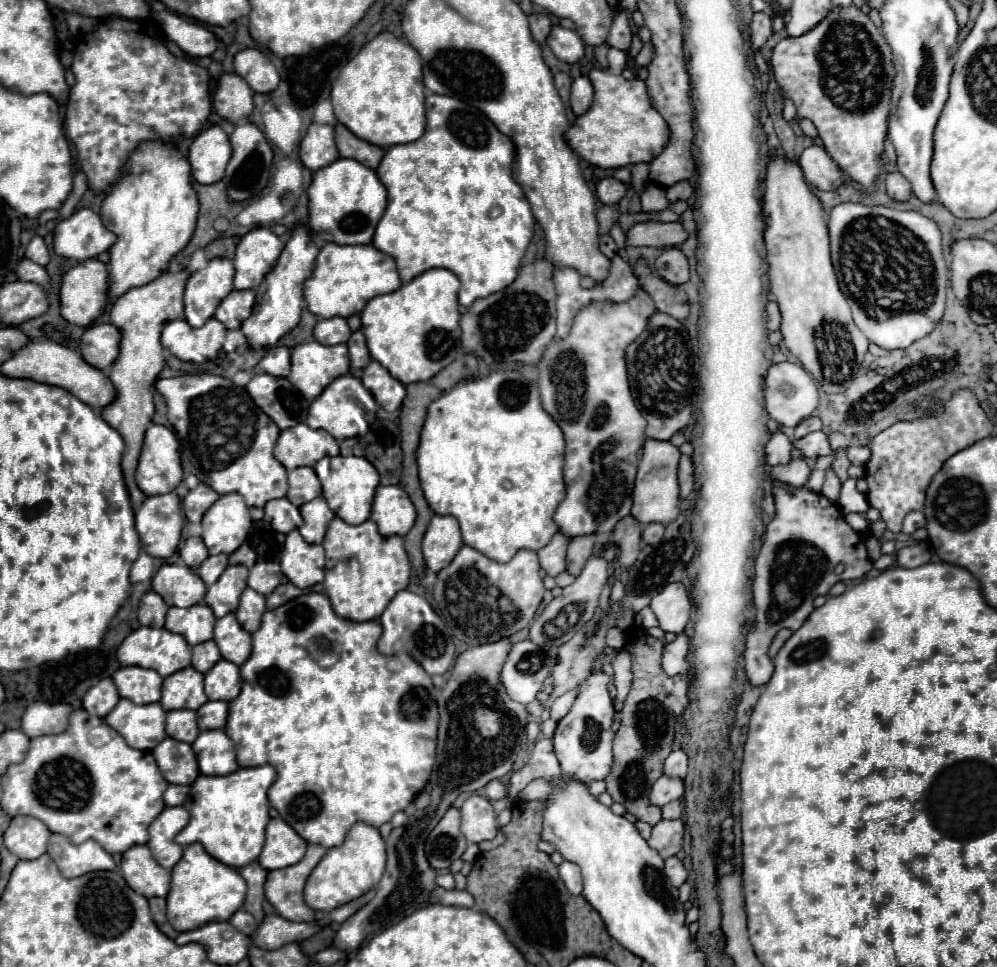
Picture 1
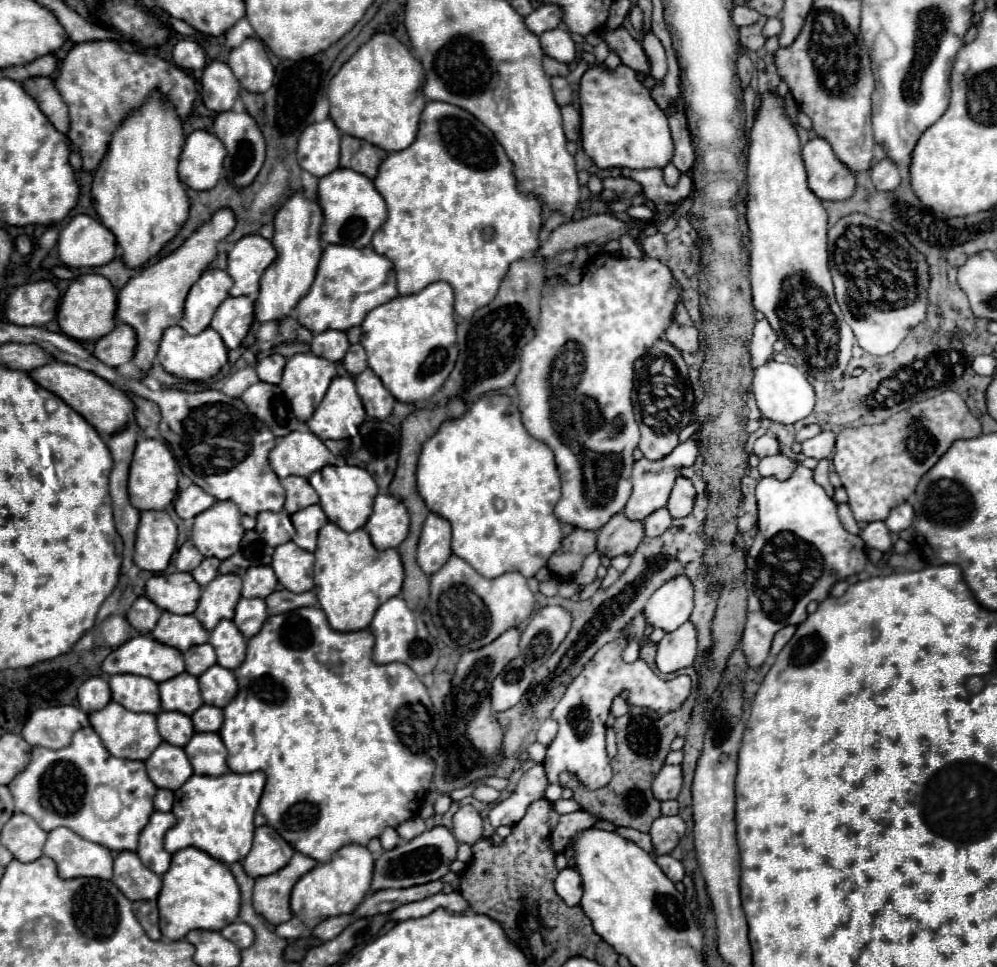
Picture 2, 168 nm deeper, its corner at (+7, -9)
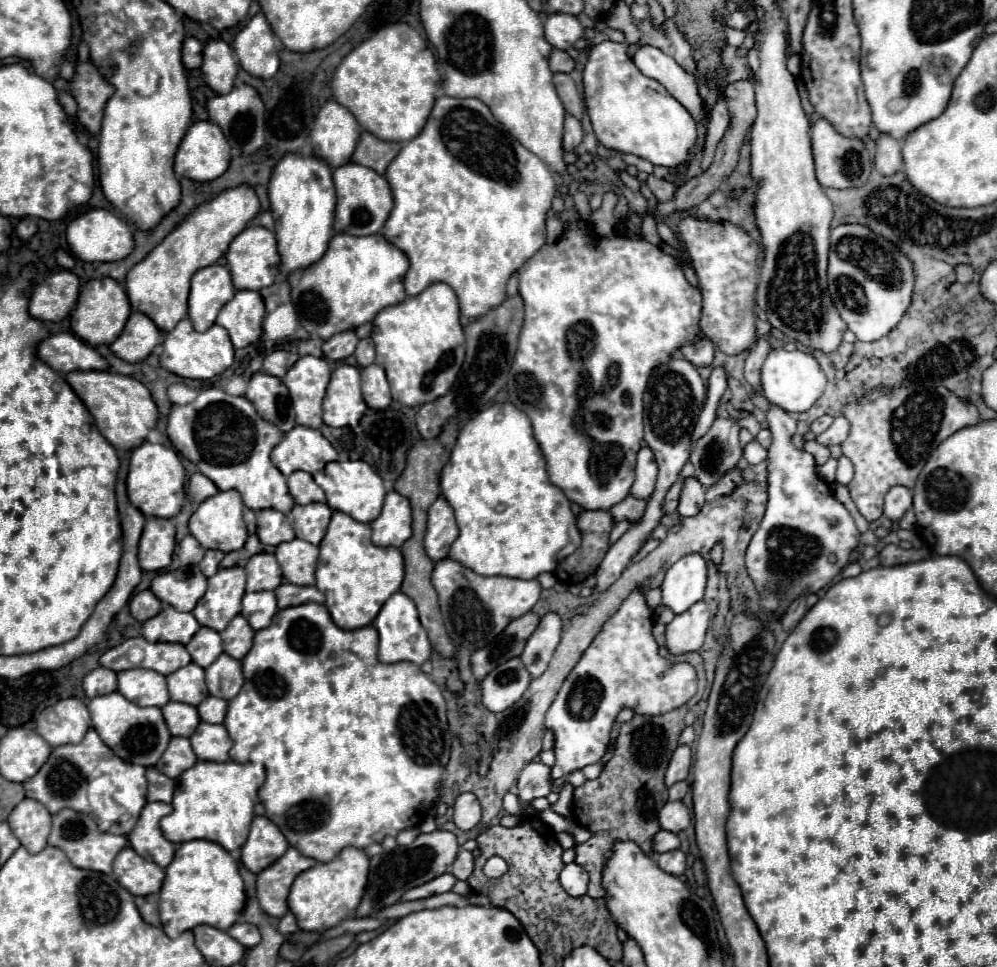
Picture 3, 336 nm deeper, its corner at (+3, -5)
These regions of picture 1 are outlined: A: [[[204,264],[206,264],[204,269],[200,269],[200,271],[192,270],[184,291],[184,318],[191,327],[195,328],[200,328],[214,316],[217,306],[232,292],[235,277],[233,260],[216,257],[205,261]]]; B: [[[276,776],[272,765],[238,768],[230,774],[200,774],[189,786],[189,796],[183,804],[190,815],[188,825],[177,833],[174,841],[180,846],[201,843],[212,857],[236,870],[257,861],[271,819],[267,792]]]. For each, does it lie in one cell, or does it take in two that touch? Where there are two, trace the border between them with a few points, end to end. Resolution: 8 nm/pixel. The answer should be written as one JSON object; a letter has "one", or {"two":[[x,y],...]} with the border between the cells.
{"A":"one","B":"one"}

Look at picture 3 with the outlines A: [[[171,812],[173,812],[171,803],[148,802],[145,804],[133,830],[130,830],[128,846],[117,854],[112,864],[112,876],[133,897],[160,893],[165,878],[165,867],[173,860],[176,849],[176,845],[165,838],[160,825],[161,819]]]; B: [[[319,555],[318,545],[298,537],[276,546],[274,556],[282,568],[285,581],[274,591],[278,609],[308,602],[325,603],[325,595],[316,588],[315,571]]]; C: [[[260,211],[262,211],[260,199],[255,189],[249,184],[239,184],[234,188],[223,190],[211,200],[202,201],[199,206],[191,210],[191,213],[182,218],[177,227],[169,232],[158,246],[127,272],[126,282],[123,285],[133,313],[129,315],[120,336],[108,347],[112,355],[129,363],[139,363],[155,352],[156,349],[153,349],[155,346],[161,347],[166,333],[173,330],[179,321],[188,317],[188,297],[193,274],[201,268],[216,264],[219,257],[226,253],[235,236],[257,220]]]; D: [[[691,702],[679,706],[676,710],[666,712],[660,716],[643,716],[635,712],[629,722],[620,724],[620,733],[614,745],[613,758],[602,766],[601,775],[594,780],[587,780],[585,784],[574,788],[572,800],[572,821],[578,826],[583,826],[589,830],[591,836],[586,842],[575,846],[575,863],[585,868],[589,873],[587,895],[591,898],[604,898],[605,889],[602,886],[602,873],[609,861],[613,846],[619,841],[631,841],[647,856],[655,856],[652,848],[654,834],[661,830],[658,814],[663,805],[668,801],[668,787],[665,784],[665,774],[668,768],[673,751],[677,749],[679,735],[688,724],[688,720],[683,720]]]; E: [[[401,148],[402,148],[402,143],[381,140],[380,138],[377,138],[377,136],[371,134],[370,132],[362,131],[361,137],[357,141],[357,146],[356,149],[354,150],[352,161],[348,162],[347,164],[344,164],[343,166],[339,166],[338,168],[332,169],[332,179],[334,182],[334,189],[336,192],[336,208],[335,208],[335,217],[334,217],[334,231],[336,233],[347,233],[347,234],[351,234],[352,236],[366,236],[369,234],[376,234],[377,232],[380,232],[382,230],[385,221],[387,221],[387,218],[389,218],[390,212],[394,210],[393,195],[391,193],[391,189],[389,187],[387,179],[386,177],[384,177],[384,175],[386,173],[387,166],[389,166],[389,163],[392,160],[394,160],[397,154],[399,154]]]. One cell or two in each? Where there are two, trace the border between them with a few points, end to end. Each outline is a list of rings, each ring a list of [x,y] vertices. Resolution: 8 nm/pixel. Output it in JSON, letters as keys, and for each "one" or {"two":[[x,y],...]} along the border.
{"A":{"two":[[128,845],[140,855],[150,861],[154,861],[164,869]]},"B":{"two":[[285,582],[300,584],[315,585]]},"C":{"two":[[133,312],[137,310],[144,313],[165,333]]},"D":"one","E":{"two":[[352,161],[366,165],[383,175]]}}

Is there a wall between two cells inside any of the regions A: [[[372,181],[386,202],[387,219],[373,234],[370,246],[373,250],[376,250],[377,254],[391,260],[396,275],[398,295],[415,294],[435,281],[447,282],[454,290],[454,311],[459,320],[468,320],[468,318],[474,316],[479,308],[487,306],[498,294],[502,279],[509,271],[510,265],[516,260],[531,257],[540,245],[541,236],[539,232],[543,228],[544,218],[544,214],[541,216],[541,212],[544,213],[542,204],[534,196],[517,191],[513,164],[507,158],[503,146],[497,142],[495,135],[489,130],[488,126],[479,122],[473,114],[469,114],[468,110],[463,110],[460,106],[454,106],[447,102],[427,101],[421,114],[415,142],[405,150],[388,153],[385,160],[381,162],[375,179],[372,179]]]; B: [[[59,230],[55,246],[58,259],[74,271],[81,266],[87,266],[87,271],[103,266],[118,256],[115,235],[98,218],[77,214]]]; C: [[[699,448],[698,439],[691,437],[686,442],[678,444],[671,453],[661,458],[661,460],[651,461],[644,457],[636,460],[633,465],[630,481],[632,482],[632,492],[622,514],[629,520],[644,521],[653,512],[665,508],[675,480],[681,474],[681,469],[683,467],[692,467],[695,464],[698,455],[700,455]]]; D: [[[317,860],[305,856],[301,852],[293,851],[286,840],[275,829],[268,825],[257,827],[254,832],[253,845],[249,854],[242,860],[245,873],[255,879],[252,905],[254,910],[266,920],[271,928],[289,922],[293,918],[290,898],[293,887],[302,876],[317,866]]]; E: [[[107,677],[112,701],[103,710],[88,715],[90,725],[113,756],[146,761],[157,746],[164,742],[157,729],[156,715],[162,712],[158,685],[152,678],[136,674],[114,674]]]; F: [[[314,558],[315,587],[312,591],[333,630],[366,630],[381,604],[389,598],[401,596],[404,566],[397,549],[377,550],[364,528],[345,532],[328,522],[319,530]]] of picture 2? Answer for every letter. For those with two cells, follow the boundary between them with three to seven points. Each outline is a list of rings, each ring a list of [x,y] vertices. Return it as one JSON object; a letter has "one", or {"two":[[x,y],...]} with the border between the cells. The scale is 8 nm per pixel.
{"A":"one","B":"one","C":"one","D":{"two":[[294,851],[284,866],[273,873],[261,875],[255,879]]},"E":{"two":[[112,701],[116,701],[132,711],[150,712],[155,715]]},"F":"one"}

